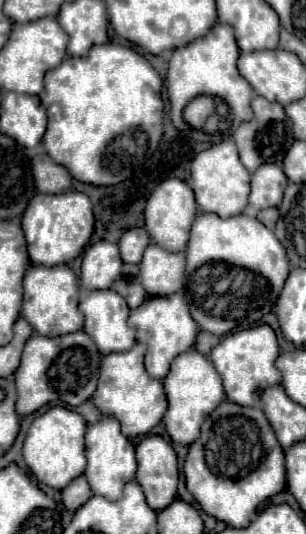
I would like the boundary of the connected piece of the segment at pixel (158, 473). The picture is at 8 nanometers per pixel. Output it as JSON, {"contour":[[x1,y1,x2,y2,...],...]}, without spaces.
{"contour":[[149,435,137,445,137,481,145,491,149,507,155,511,165,509,169,503,177,497,177,485,179,485,179,467,177,467,177,455,173,447,159,435]]}

